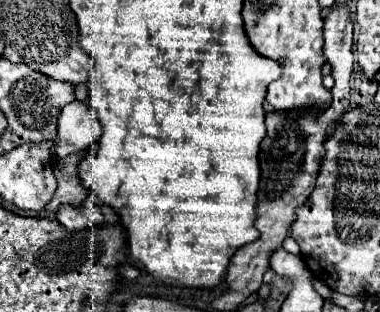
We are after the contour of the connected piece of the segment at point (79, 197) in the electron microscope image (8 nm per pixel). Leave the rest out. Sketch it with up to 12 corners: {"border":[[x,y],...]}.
{"border":[[75,155],[55,163],[57,191],[45,211],[79,207],[89,197]]}

